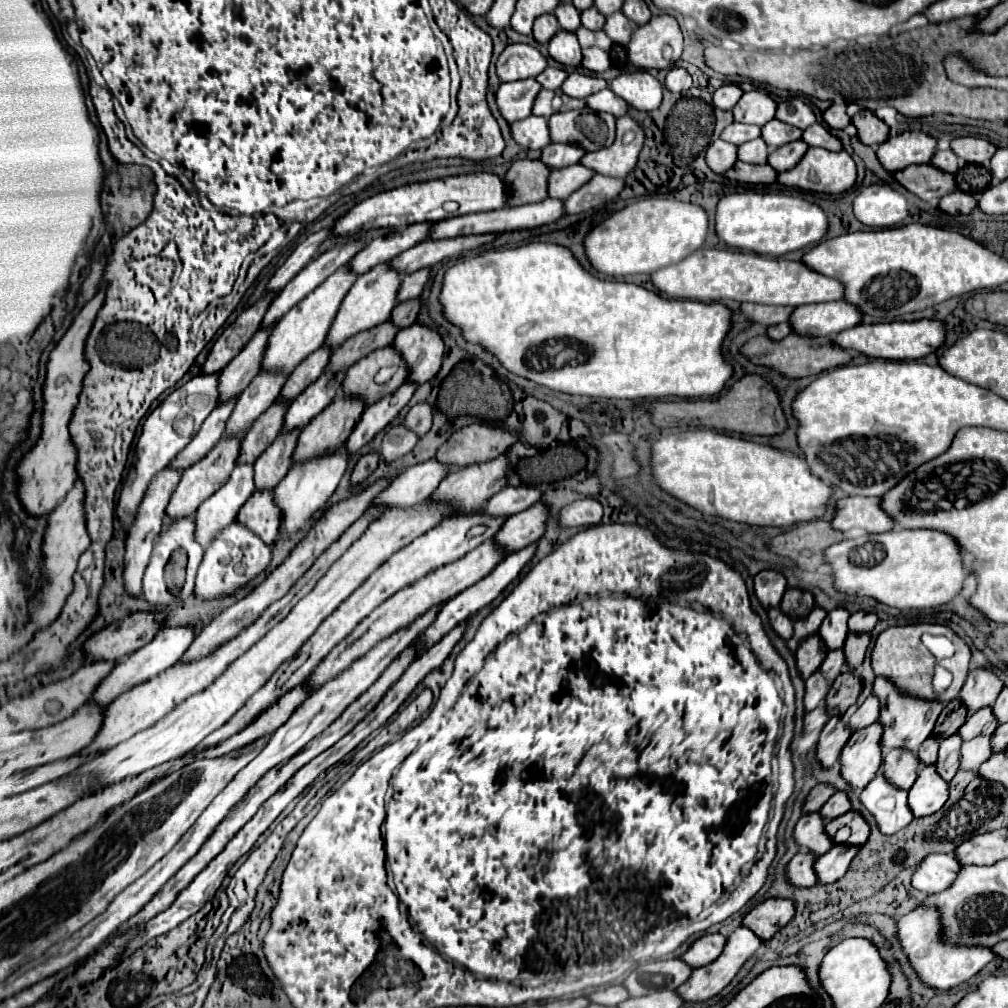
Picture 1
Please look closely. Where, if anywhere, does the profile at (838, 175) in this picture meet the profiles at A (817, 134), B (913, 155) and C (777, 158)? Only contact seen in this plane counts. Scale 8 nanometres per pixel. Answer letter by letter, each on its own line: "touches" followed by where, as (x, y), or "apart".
A: touches (825, 148)
B: apart
C: touches (796, 164)

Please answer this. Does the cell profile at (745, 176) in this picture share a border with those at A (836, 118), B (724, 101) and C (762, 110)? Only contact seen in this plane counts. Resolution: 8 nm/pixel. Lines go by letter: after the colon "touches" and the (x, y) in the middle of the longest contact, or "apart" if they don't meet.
A: apart
B: apart
C: apart

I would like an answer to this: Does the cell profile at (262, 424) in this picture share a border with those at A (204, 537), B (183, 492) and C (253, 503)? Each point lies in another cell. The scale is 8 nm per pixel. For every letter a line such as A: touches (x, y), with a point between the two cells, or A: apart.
A: touches (244, 464)
B: touches (239, 450)
C: apart

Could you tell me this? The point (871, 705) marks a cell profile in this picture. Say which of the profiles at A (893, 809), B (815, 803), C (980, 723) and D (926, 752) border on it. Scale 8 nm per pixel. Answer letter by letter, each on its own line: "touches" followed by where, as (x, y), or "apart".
A: apart
B: apart
C: apart
D: apart

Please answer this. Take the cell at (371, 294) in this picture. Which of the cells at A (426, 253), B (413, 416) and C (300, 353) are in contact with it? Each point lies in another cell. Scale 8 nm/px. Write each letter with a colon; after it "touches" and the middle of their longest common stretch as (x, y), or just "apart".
A: touches (394, 270)
B: apart
C: touches (337, 309)

